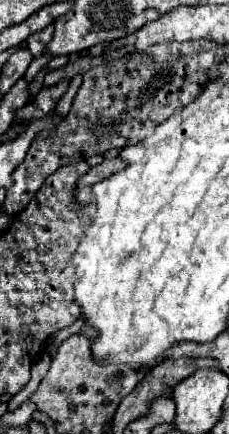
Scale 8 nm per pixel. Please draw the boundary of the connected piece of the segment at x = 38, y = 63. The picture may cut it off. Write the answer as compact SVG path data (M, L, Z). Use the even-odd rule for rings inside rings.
M43 55L43 57L33 59L33 61L31 61L31 65L29 65L29 69L25 71L25 81L27 81L27 83L31 83L31 81L33 81L33 77L35 77L35 75L37 75L45 65L47 65L47 61L49 61L49 59L51 59L51 57L45 57L45 55Z

